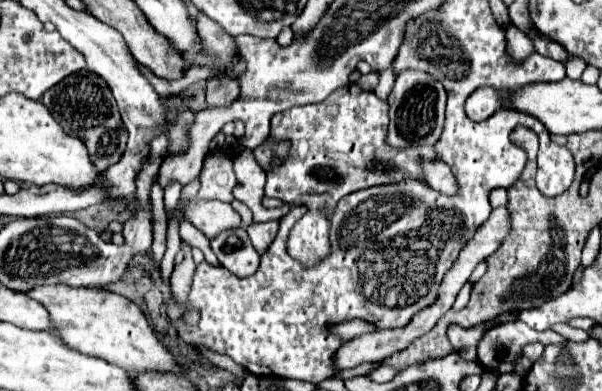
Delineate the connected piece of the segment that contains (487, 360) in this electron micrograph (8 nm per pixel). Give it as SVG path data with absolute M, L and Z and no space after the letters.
M520 320L494 326L478 344L478 360L488 370L500 370L512 372L514 362L518 356L522 356L522 346L530 342L542 342L542 344L564 344L566 340L552 332L536 332L530 326L526 326Z

